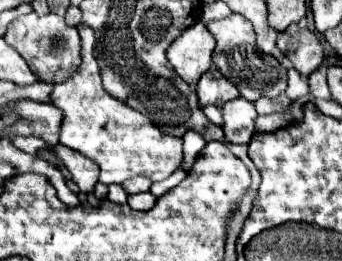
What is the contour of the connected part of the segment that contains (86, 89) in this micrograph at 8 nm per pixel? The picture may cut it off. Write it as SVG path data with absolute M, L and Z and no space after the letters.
M82 24L78 32L82 38L82 64L68 82L55 84L52 90L52 104L60 106L66 114L60 130L60 144L94 160L100 166L102 184L122 184L136 176L145 176L152 182L168 178L182 162L182 138L164 134L144 114L104 92L100 70L92 56L94 32Z

